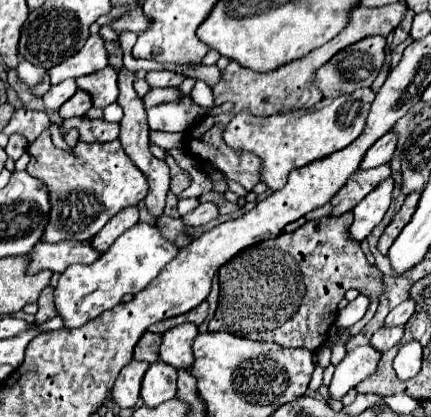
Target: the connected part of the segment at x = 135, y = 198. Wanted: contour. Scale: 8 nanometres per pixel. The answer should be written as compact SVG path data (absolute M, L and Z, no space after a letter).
M45 130L29 144L27 154L31 156L27 172L47 186L51 204L41 242L91 240L119 210L139 204L149 190L147 178L131 164L119 140L107 144L77 142L73 152L65 152L53 146L51 134Z

